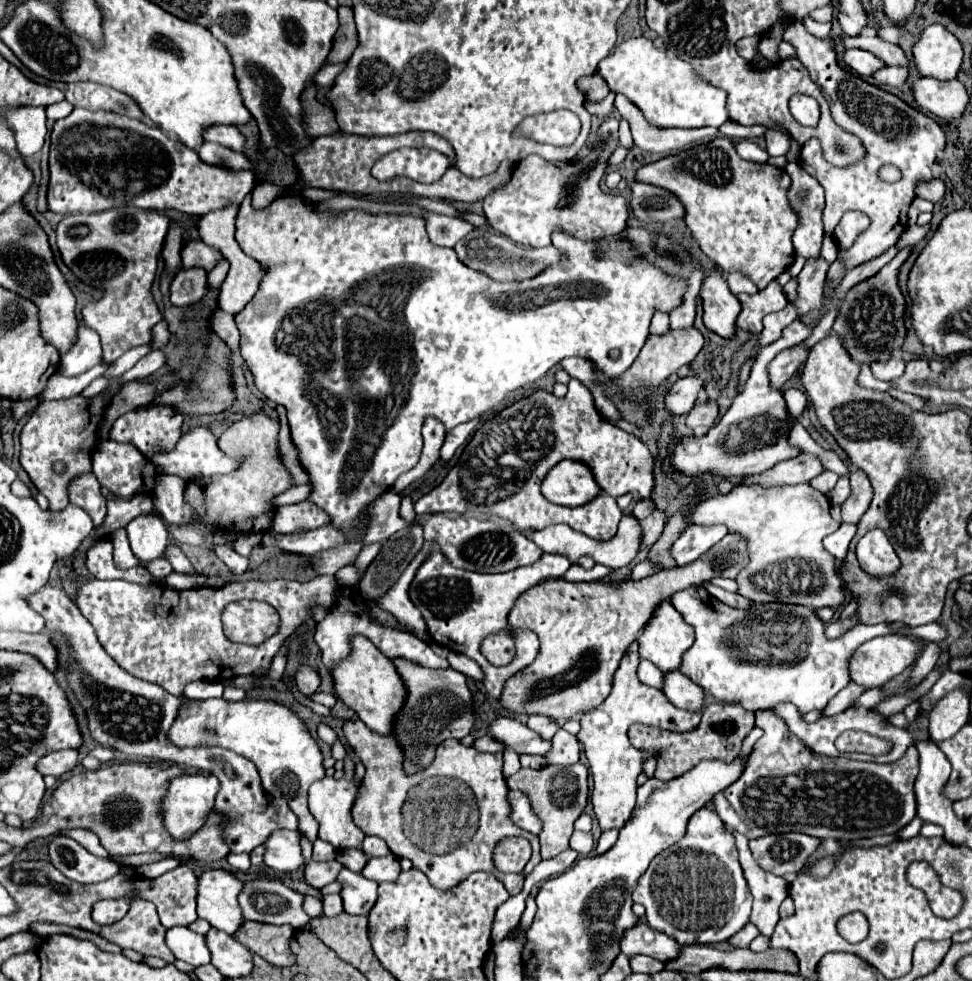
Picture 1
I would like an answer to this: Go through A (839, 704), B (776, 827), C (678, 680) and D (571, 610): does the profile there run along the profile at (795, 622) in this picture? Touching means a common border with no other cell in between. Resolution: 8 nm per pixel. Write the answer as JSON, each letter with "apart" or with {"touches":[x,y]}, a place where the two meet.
{"A":{"touches":[836,695]},"B":{"touches":[761,709]},"C":{"touches":[693,682]},"D":{"touches":[684,589]}}

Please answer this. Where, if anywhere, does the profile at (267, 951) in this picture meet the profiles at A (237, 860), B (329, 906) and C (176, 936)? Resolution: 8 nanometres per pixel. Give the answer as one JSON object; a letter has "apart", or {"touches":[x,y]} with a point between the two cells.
{"A":"apart","B":"apart","C":"apart"}

